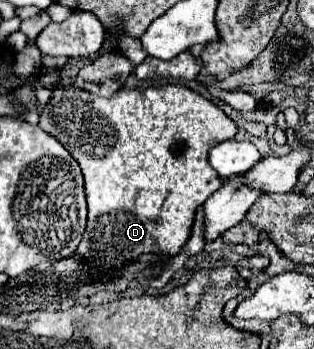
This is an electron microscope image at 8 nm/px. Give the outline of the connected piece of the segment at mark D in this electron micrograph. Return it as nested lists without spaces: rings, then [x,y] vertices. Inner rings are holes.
[[[61,84],[53,90],[53,96],[49,100],[49,104],[45,106],[43,114],[41,114],[41,122],[39,126],[49,132],[51,136],[55,136],[63,148],[69,150],[69,154],[79,162],[83,178],[85,178],[85,194],[87,194],[87,204],[89,204],[89,220],[87,220],[87,228],[83,232],[83,240],[77,246],[77,250],[73,252],[75,256],[85,260],[85,268],[89,270],[99,270],[101,274],[105,274],[107,270],[119,268],[119,264],[129,264],[131,260],[137,260],[141,254],[179,254],[179,250],[183,248],[183,244],[187,244],[189,236],[191,236],[191,224],[195,220],[195,212],[197,208],[215,192],[223,186],[223,180],[219,178],[219,174],[211,168],[209,164],[209,150],[225,140],[231,140],[237,134],[237,124],[215,104],[211,104],[207,98],[203,98],[201,94],[189,90],[187,86],[161,86],[161,88],[145,88],[145,90],[137,90],[137,88],[121,88],[119,92],[115,92],[115,96],[111,98],[103,98],[103,96],[95,96],[95,94],[87,94],[83,90],[79,90],[73,84]]]

